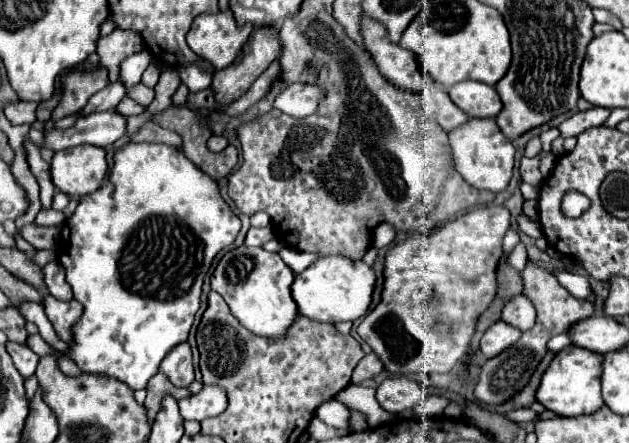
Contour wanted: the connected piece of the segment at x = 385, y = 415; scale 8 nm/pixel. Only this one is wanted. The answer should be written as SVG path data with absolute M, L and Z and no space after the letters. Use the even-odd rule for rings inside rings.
M351 384L347 390L337 394L337 400L341 400L347 408L355 408L355 410L367 414L367 424L369 426L387 424L387 422L393 420L393 414L383 410L381 404L377 402L373 388Z

